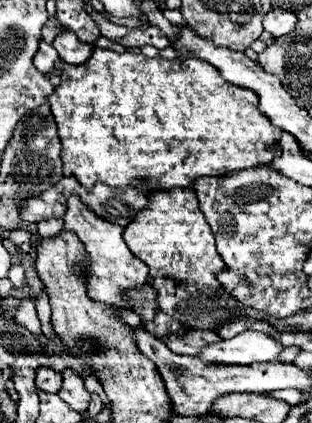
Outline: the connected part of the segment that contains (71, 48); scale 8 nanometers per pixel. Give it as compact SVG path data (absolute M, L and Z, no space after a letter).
M67 30L65 34L59 34L53 40L53 48L59 52L61 60L67 64L85 64L95 50L93 44L83 44L71 30Z

